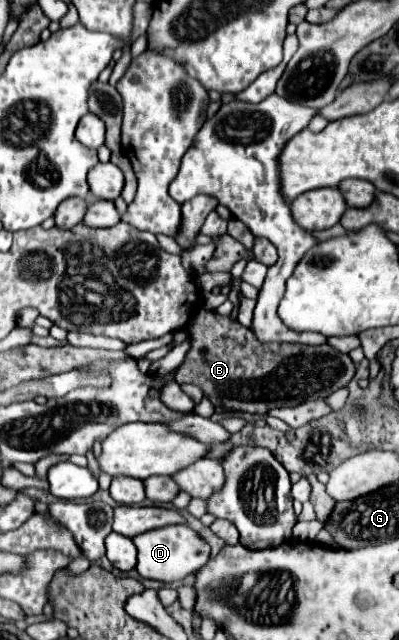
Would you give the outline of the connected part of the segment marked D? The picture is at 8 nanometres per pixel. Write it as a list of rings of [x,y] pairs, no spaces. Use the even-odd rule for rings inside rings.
[[[186,524],[166,526],[162,530],[150,530],[134,538],[134,544],[138,548],[138,564],[136,564],[138,574],[142,578],[158,580],[164,584],[184,580],[188,574],[194,574],[196,570],[200,570],[210,558],[210,546]]]

